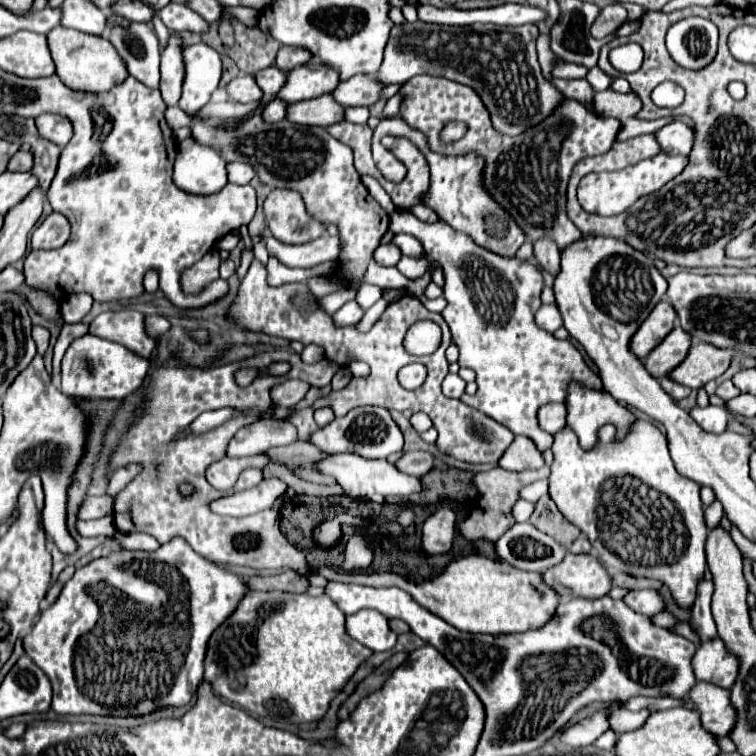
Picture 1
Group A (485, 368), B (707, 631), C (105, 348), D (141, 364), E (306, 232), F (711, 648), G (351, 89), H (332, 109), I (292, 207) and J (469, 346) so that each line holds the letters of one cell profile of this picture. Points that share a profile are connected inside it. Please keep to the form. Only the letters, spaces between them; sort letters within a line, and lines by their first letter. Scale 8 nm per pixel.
A J
B
C D
E I
F
G
H

